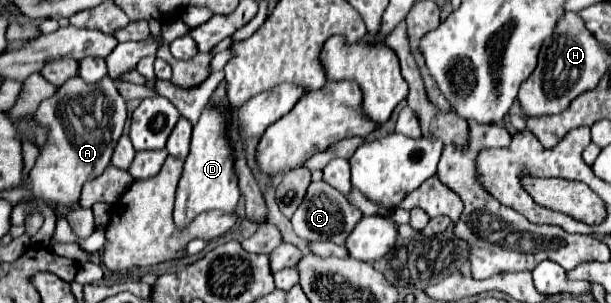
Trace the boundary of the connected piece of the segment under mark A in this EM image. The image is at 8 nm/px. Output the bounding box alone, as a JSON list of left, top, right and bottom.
[29,77,125,207]

